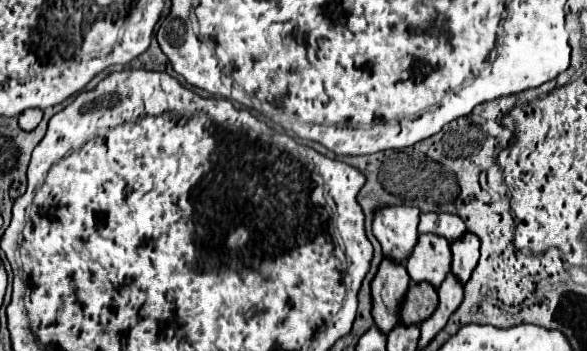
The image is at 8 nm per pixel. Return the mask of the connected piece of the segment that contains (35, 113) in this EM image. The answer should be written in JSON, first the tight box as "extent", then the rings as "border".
{"extent":[19,109,43,131],"border":[[[27,109],[27,111],[23,111],[19,115],[19,127],[25,129],[25,131],[33,131],[39,125],[41,117],[43,117],[43,111],[39,111],[39,109]]]}

